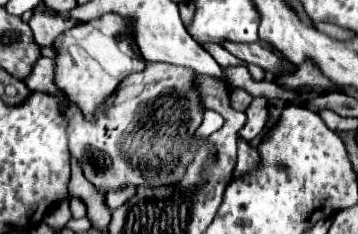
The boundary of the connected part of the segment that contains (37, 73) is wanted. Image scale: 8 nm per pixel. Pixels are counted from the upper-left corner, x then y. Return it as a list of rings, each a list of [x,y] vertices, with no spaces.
[[[40,57],[30,75],[26,77],[26,87],[28,89],[34,89],[34,91],[44,91],[44,93],[52,93],[52,95],[58,95],[62,97],[62,93],[54,87],[54,61],[50,57]]]

